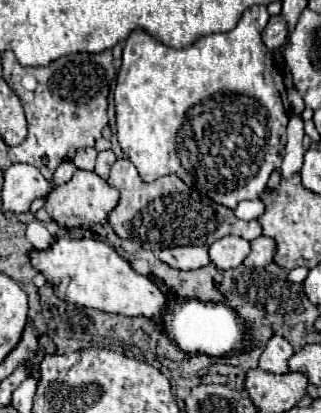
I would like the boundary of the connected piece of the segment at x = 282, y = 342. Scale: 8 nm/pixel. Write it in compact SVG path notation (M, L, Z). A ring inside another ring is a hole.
M273 335L269 337L261 357L259 357L259 369L263 371L271 371L271 373L287 373L287 359L293 355L293 347L289 345L289 341L281 335Z

